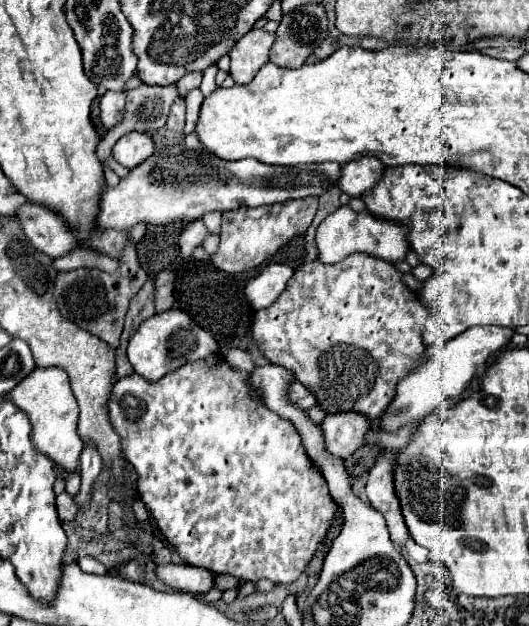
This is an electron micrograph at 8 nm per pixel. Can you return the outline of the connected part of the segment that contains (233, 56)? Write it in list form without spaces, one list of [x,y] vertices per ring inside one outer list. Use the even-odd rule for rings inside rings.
[[[252,29],[230,51],[230,77],[238,85],[246,85],[254,79],[256,71],[268,63],[268,51],[274,43],[274,35],[264,29]]]

